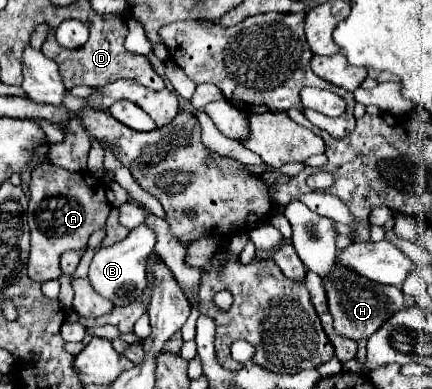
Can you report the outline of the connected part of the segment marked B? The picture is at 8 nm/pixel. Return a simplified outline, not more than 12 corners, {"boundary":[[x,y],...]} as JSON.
{"boundary":[[145,223],[99,247],[93,289],[113,305],[145,291],[145,259],[157,243]]}

